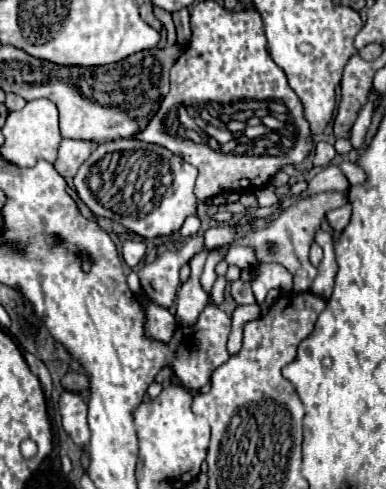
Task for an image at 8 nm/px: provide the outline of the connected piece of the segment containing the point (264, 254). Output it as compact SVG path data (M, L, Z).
M322 192L310 198L304 198L300 202L296 202L294 206L290 206L278 220L274 220L270 226L250 232L244 238L240 238L238 242L230 244L230 246L254 246L258 262L278 262L282 264L292 276L294 276L294 286L292 292L294 294L302 294L308 292L312 286L312 280L316 278L316 268L310 264L308 260L308 250L310 244L314 240L314 232L320 228L322 218L326 216L326 212L340 208L346 204L346 194L344 192Z

